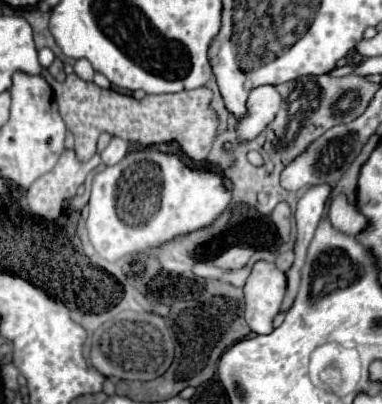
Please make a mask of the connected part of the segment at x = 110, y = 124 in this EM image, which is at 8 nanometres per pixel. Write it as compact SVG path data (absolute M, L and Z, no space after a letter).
M42 70L40 76L52 86L54 100L58 110L74 136L74 152L78 160L86 162L90 156L96 154L96 140L102 132L118 136L126 142L138 142L142 146L150 144L168 144L176 140L184 152L194 162L204 162L212 142L216 138L218 120L210 108L212 92L202 86L196 90L184 90L176 94L160 94L160 96L146 96L136 100L126 94L118 94L114 90L98 88L94 82L84 82L76 74L66 76L64 82L56 82L48 70Z

